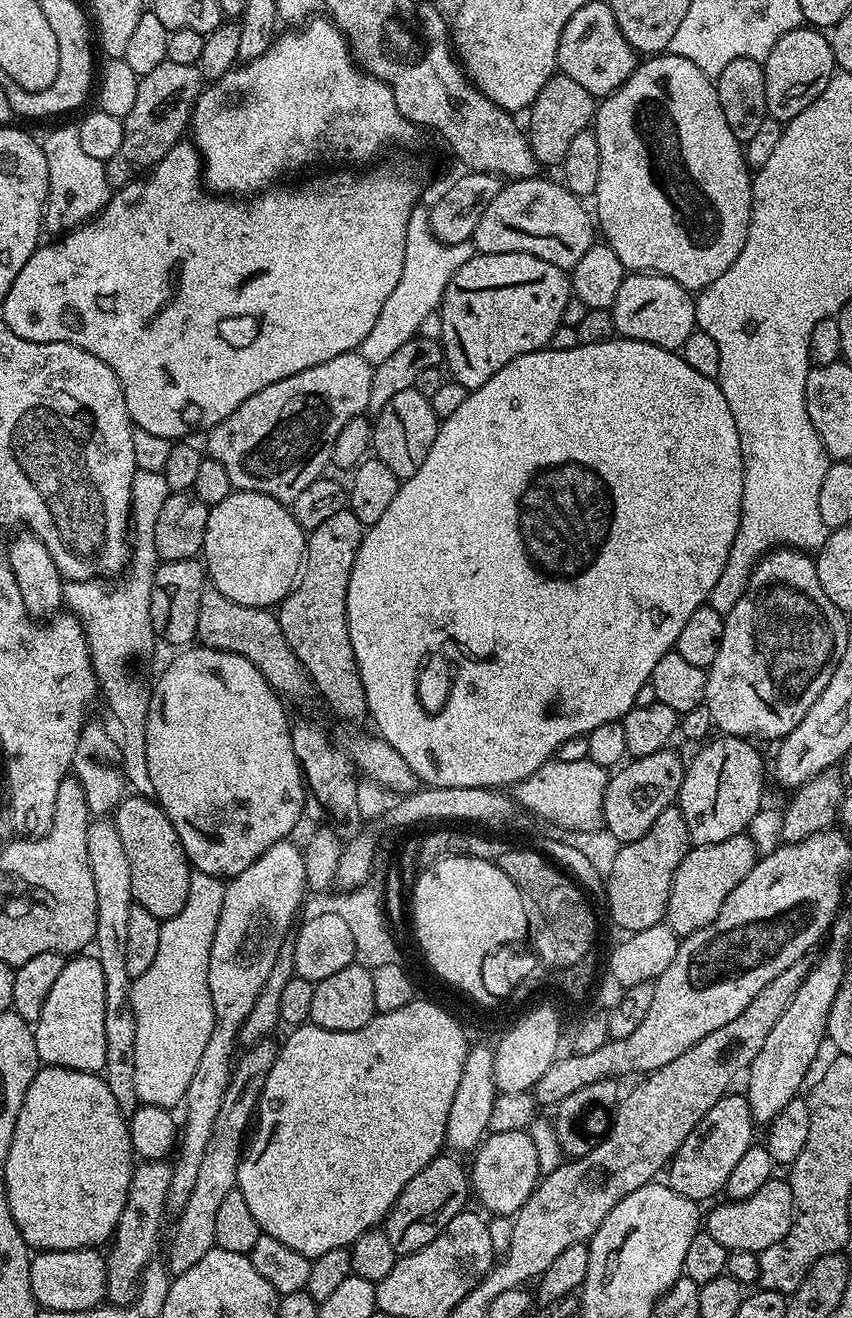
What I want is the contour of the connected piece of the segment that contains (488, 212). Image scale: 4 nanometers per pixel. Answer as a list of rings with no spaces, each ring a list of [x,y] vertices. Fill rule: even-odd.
[[[539,175],[528,180],[513,180],[501,187],[500,193],[482,210],[482,218],[478,218],[478,226],[474,230],[471,243],[480,254],[510,254],[521,252],[534,258],[542,258],[542,262],[550,262],[554,266],[571,270],[578,263],[582,254],[590,250],[594,243],[594,220],[584,209],[585,201],[564,187],[563,183],[552,180],[540,180]]]

